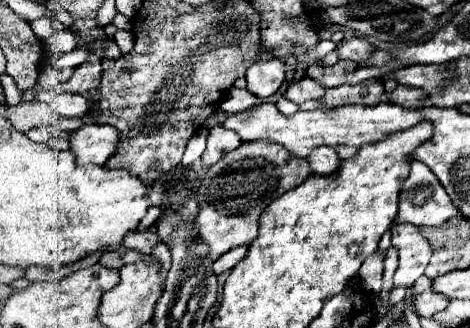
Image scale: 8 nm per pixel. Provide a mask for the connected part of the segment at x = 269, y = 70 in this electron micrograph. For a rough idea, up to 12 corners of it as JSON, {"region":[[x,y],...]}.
{"region":[[258,61],[246,71],[246,89],[266,99],[282,87],[286,67]]}

